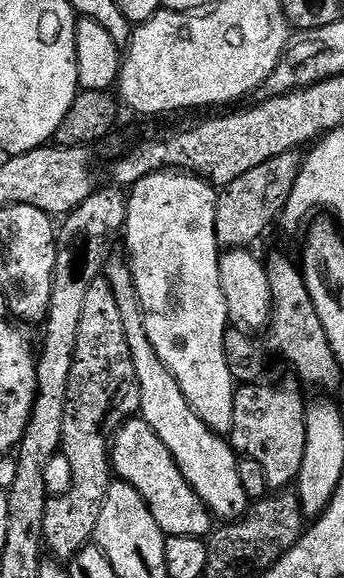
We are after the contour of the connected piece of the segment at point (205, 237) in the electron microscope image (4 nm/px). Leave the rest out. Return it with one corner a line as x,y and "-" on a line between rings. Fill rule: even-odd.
178,169
158,171
130,184
127,195
126,258
131,268
143,314
146,336
162,363
177,378
182,392
211,430
230,434
237,385
225,357
224,337
229,330
225,293
221,293
221,248
215,236
215,207
219,203
216,188
198,175

